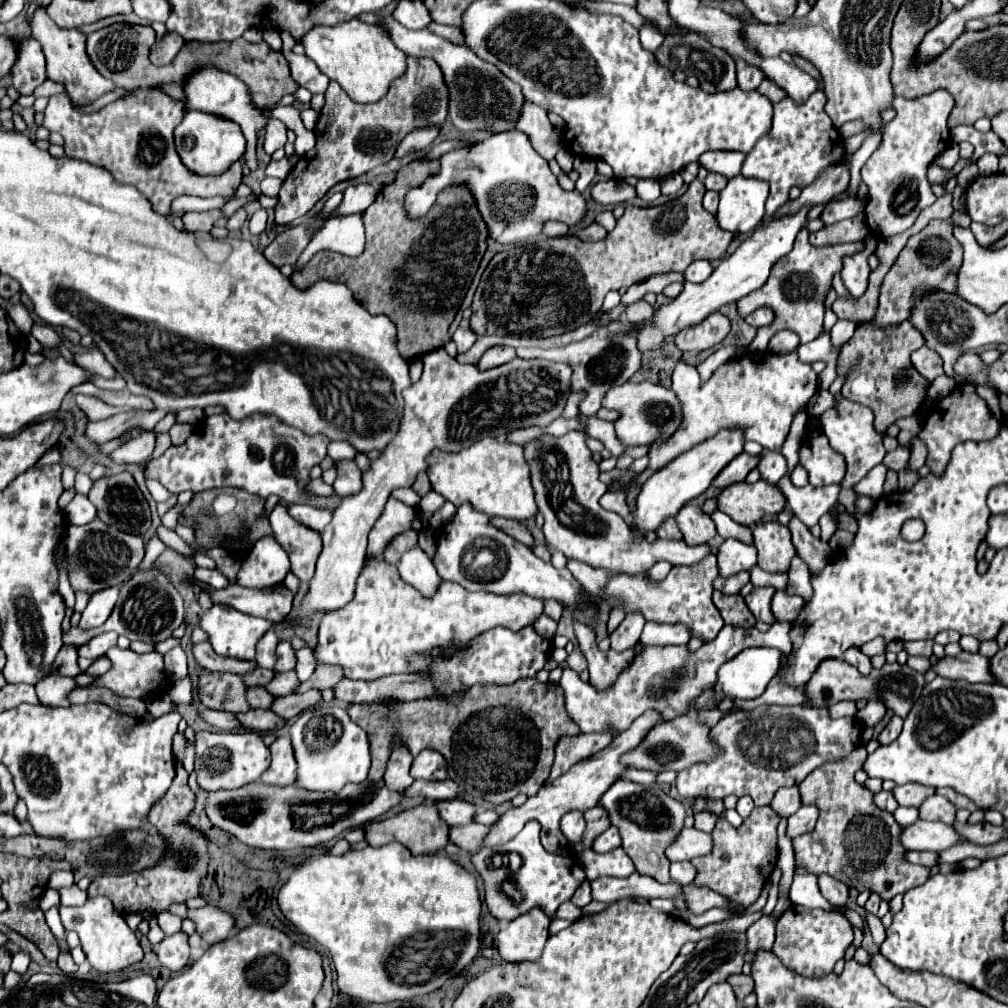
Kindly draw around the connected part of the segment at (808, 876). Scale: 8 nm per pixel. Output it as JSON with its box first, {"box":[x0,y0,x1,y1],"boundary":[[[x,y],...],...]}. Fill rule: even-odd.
{"box":[789,864,863,930],"boundary":[[[795,864],[793,884],[791,884],[791,890],[789,890],[789,900],[791,900],[791,904],[805,906],[805,908],[823,908],[823,910],[829,910],[829,912],[841,912],[841,914],[847,916],[847,920],[855,928],[863,930],[863,918],[855,910],[851,910],[847,906],[833,906],[833,904],[829,904],[821,896],[819,888],[817,888],[817,876],[807,872],[805,868],[799,868],[797,864]]]}

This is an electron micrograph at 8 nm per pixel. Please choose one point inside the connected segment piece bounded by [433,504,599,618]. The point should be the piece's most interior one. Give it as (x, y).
(470, 551)

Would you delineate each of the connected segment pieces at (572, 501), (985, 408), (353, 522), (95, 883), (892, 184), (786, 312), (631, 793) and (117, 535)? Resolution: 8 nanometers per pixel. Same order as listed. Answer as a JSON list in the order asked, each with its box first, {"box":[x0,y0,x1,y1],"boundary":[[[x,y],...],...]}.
[{"box":[525,432,709,572],"boundary":[[[569,432],[561,438],[553,438],[553,436],[543,436],[539,440],[533,440],[525,446],[525,458],[531,466],[531,484],[535,490],[535,502],[539,512],[545,516],[545,524],[543,524],[543,532],[545,532],[545,540],[555,546],[557,550],[561,550],[565,554],[565,558],[573,558],[579,562],[585,562],[589,566],[595,568],[605,568],[611,572],[641,572],[641,570],[649,570],[655,562],[659,560],[667,560],[671,564],[695,564],[697,560],[703,560],[705,556],[709,556],[709,546],[701,544],[701,546],[689,546],[683,540],[655,540],[655,542],[647,542],[645,538],[635,538],[633,532],[629,530],[627,522],[609,512],[603,510],[599,506],[599,498],[607,492],[607,486],[599,480],[599,464],[591,458],[591,452],[585,444],[587,434],[585,432]]]},{"box":[919,384,1003,476],"boundary":[[[963,384],[963,386],[957,386],[955,392],[951,392],[949,396],[943,398],[943,410],[941,408],[931,410],[931,414],[927,418],[927,424],[919,432],[919,438],[925,440],[927,448],[929,448],[927,466],[929,466],[931,474],[943,476],[943,472],[945,472],[949,460],[951,460],[951,452],[959,442],[965,442],[965,440],[989,440],[999,432],[1003,422],[1001,422],[999,416],[995,416],[989,410],[989,402],[999,404],[997,392],[987,390],[985,386]]]},{"box":[297,348,571,618],"boundary":[[[437,348],[423,356],[423,364],[421,380],[403,392],[405,408],[397,436],[363,472],[361,492],[341,498],[341,504],[333,510],[333,520],[321,532],[323,552],[297,618],[343,608],[353,600],[357,576],[365,562],[369,530],[381,516],[391,492],[413,486],[417,474],[425,470],[427,454],[433,450],[459,452],[485,436],[503,438],[515,428],[547,426],[561,416],[571,392],[571,368],[557,362],[515,358],[501,368],[479,372],[477,366],[459,364],[443,348]]]},{"box":[87,766,209,914],"boundary":[[[179,766],[173,778],[173,784],[165,792],[165,796],[159,800],[159,804],[153,806],[153,812],[149,812],[147,816],[147,820],[155,824],[159,832],[165,834],[167,842],[171,844],[169,852],[165,854],[165,860],[161,860],[155,868],[143,870],[143,872],[131,872],[125,876],[97,876],[95,880],[91,880],[87,888],[89,898],[107,896],[113,902],[113,906],[117,908],[117,912],[121,914],[127,914],[127,912],[159,914],[173,902],[183,904],[187,898],[199,896],[199,884],[207,872],[209,852],[199,832],[193,832],[193,828],[185,824],[185,818],[189,816],[189,812],[195,806],[195,794],[189,790],[187,778],[189,778],[187,770]]]},{"box":[861,90,954,238],"boundary":[[[935,90],[915,100],[893,98],[895,118],[885,124],[879,148],[861,168],[861,180],[869,186],[865,220],[873,234],[889,238],[905,232],[913,226],[919,212],[935,202],[935,194],[927,182],[927,168],[952,142],[947,120],[954,104],[945,90]]]},{"box":[737,228,865,352],"boundary":[[[803,228],[795,238],[793,250],[787,256],[783,256],[781,260],[777,260],[777,264],[771,268],[769,280],[757,292],[751,292],[749,296],[745,296],[737,302],[739,316],[743,316],[743,318],[763,306],[769,306],[775,312],[773,324],[759,328],[755,340],[749,346],[751,352],[763,352],[767,348],[771,336],[779,330],[785,330],[785,328],[797,332],[803,344],[815,340],[819,336],[819,332],[823,330],[825,294],[831,288],[833,274],[843,268],[845,256],[857,252],[857,248],[863,248],[863,244],[865,244],[863,240],[859,240],[859,242],[851,242],[851,244],[835,244],[835,246],[815,248],[809,244],[807,238],[809,238],[809,232]]]},{"box":[599,780,685,884],"boundary":[[[617,780],[601,796],[599,802],[605,812],[609,812],[609,822],[621,832],[621,848],[629,854],[639,874],[653,876],[661,884],[673,884],[669,876],[671,862],[665,858],[663,850],[677,838],[685,820],[685,806],[665,794],[657,784],[641,786],[625,780]]]},{"box":[63,520,145,594],"boundary":[[[93,520],[85,526],[69,526],[63,544],[67,548],[67,570],[71,588],[75,592],[87,592],[87,594],[121,584],[139,568],[145,556],[141,536],[125,534],[117,528],[101,524],[101,520]]]}]

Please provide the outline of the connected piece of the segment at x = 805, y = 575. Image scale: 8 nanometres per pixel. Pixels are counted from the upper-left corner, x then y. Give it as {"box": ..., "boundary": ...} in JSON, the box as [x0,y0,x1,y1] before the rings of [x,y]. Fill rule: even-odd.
{"box":[785,556,813,600],"boundary":[[[799,556],[793,558],[787,576],[789,576],[789,582],[787,582],[785,590],[793,590],[795,594],[809,600],[811,594],[813,594],[813,590],[811,590],[811,572],[809,572],[809,566]]]}

